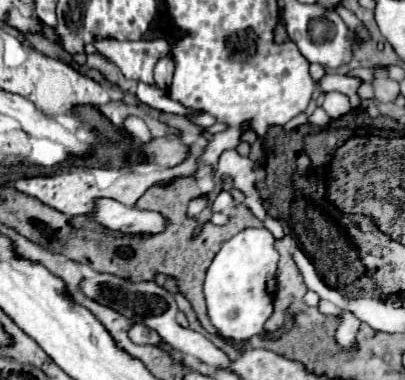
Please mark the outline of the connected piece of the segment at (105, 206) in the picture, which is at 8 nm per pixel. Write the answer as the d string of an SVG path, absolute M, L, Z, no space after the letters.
M100 198L96 202L96 210L90 216L94 222L102 224L108 230L126 234L126 236L144 236L144 234L160 234L168 228L168 220L152 210L128 208L110 198Z

